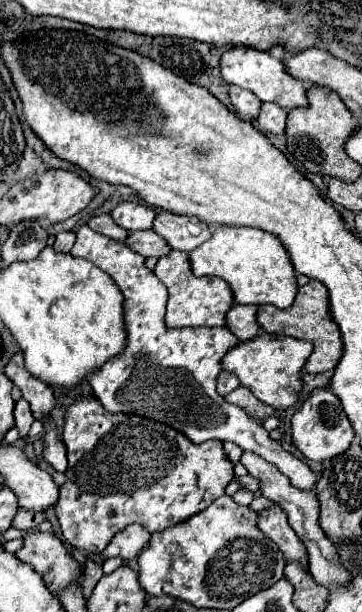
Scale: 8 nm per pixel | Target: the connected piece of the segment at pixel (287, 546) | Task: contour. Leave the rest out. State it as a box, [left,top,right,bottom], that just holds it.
[257,506,309,568]

